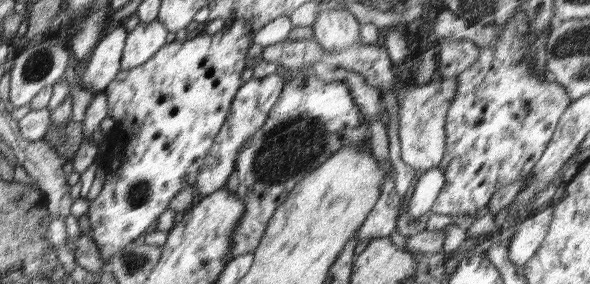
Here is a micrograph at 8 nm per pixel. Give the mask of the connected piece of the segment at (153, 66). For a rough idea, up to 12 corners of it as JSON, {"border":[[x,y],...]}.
{"border":[[246,19],[105,88],[124,160],[88,210],[102,261],[196,183],[252,46]]}

